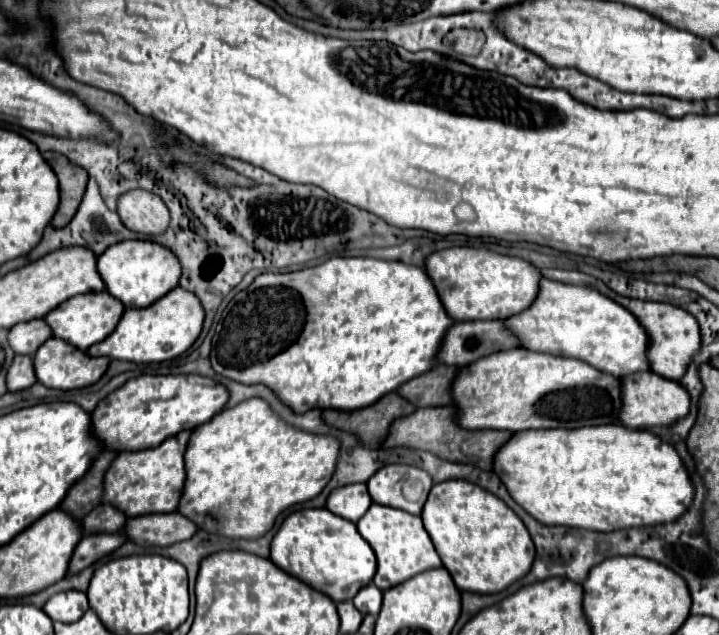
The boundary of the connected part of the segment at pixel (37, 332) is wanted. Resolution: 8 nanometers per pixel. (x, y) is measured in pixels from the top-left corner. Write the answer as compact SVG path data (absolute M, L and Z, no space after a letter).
M42 318L34 322L22 322L8 334L10 346L16 354L34 354L48 338L52 338L52 330Z

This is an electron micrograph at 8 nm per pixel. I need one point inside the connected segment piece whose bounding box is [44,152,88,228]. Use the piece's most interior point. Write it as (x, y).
(72, 179)

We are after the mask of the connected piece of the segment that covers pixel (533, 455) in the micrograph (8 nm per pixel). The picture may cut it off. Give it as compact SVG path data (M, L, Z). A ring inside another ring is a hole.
M610 424L610 426L584 426L574 430L524 430L524 432L514 432L506 444L498 448L494 454L494 464L492 464L494 474L502 480L506 486L508 494L524 508L528 510L530 516L534 516L538 522L548 524L548 526L570 526L570 528L586 528L586 530L598 530L598 532L612 532L612 530L622 530L622 528L636 528L636 526L654 526L654 522L672 522L690 506L694 490L692 482L688 478L686 468L682 466L680 456L676 450L662 442L658 436L654 436L648 430L632 430L620 424Z

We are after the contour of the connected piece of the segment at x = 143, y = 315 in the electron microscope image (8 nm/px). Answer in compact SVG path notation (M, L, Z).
M174 288L154 304L146 308L128 308L118 322L116 330L102 342L88 348L90 356L108 356L128 362L164 362L186 352L202 332L204 308L196 294L186 292L184 288Z

